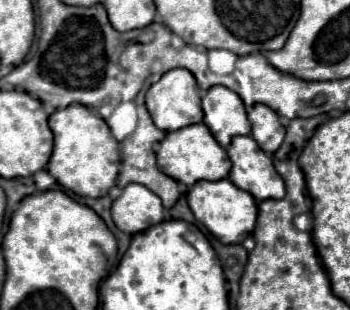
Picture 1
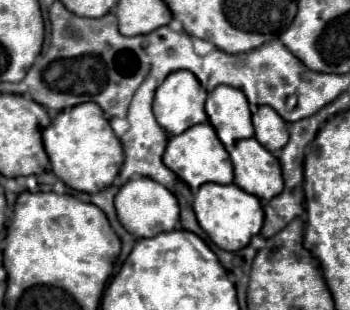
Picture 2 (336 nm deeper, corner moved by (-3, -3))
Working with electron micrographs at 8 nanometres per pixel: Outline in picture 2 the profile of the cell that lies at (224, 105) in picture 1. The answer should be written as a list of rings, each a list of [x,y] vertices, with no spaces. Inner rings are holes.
[[[229,85],[215,87],[207,97],[205,111],[209,111],[209,123],[227,151],[231,151],[239,139],[253,137],[251,111],[243,91]]]

